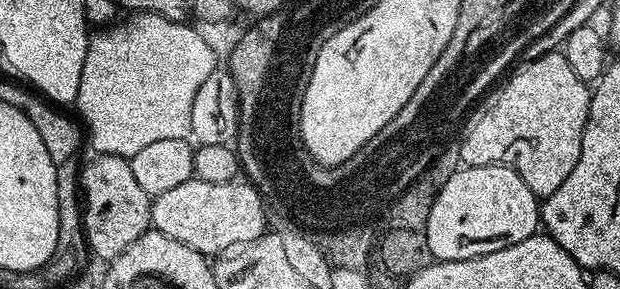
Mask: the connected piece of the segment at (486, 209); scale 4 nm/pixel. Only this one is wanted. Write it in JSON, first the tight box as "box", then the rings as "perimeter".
{"box":[427,166,539,263],"perimeter":[[[462,166],[439,189],[439,197],[435,197],[435,205],[431,205],[431,217],[427,217],[427,245],[431,249],[434,260],[450,263],[474,259],[487,253],[495,253],[499,249],[507,249],[511,245],[519,245],[519,241],[527,241],[527,237],[539,231],[539,200],[527,189],[527,185],[510,167],[467,167]]]}

